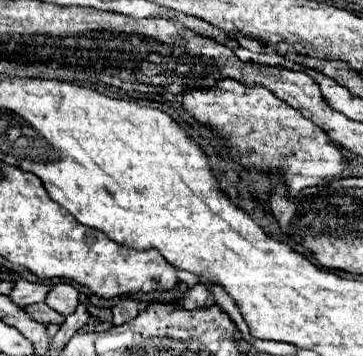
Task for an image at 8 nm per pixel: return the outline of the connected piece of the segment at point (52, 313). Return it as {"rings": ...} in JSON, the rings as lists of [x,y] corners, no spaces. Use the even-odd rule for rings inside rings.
{"rings":[[[34,304],[34,306],[28,306],[28,308],[24,308],[36,322],[40,322],[40,324],[58,324],[58,326],[62,326],[64,324],[64,316],[62,314],[58,314],[56,310],[52,310],[48,304]]]}

